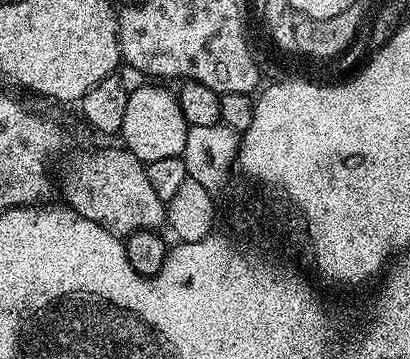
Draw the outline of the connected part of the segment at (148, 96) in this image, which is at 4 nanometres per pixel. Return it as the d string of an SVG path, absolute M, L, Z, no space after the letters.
M160 86L133 87L129 91L120 138L125 148L145 164L183 155L189 127L173 91L171 93Z

